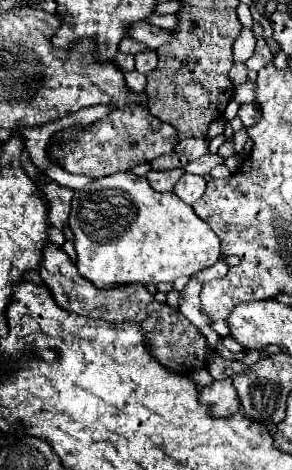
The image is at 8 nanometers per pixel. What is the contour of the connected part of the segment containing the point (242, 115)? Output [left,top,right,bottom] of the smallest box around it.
[238,102,260,126]

